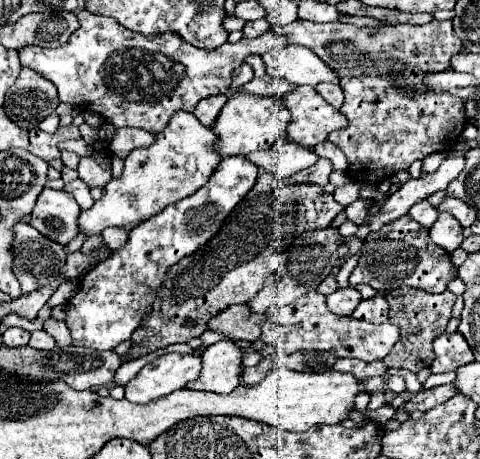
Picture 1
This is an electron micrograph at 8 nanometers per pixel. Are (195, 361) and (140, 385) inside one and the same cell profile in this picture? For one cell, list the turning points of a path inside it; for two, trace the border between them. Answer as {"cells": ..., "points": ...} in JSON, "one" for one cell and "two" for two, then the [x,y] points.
{"cells":"one","points":[[172,374],[148,381]]}

